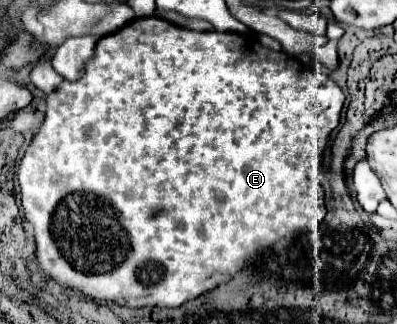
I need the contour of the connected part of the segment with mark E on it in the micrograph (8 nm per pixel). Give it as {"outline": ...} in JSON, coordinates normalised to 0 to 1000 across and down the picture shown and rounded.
{"outline":[[[401,52],[335,59],[295,102],[249,120],[239,170],[219,188],[214,225],[199,250],[159,250],[149,275],[118,299],[113,367],[48,503],[43,552],[53,577],[53,627],[63,676],[83,707],[98,836],[108,836],[134,873],[164,892],[189,892],[209,917],[310,948],[451,948],[466,929],[542,892],[567,873],[567,861],[607,836],[612,812],[642,775],[683,762],[728,719],[809,694],[819,664],[809,590],[814,546],[798,540],[819,522],[814,466],[824,454],[829,410],[854,386],[864,312],[864,281],[819,225],[713,157],[662,145],[642,108],[547,96],[501,102]]]}

